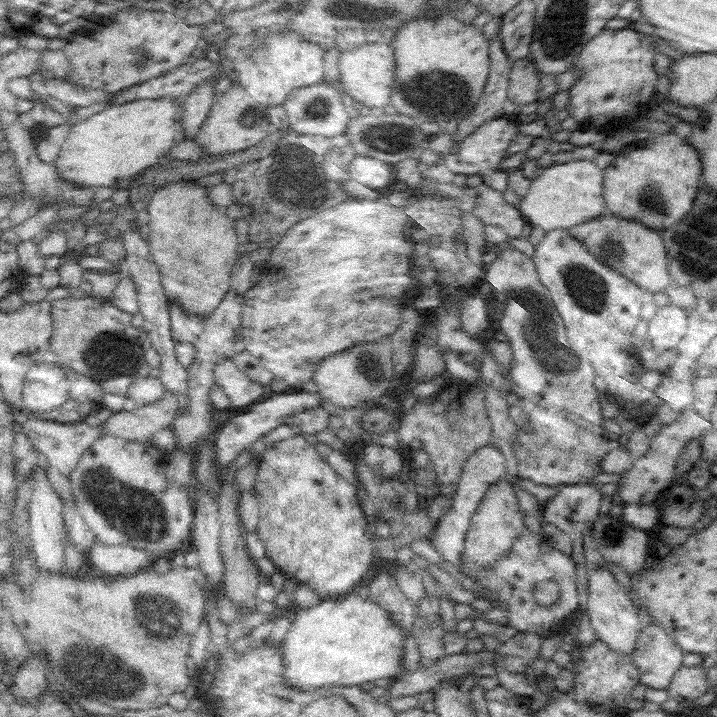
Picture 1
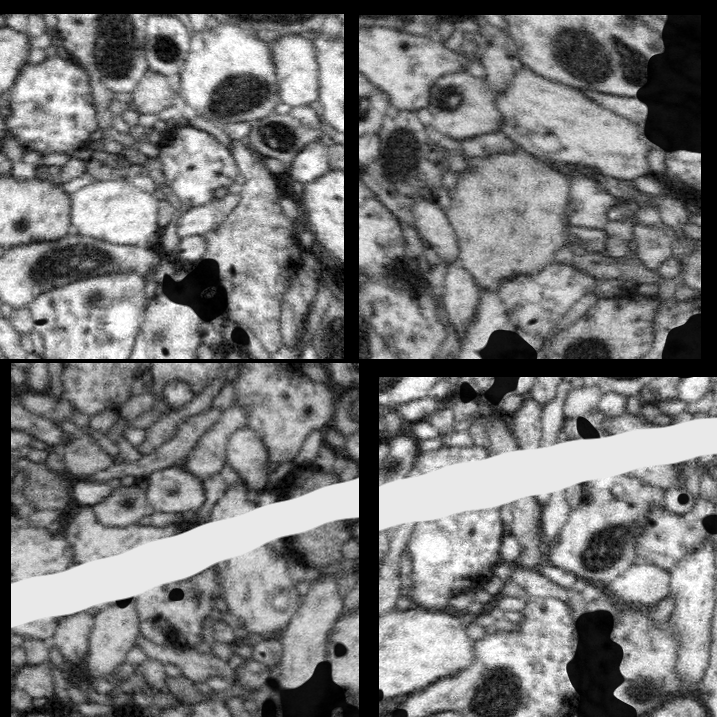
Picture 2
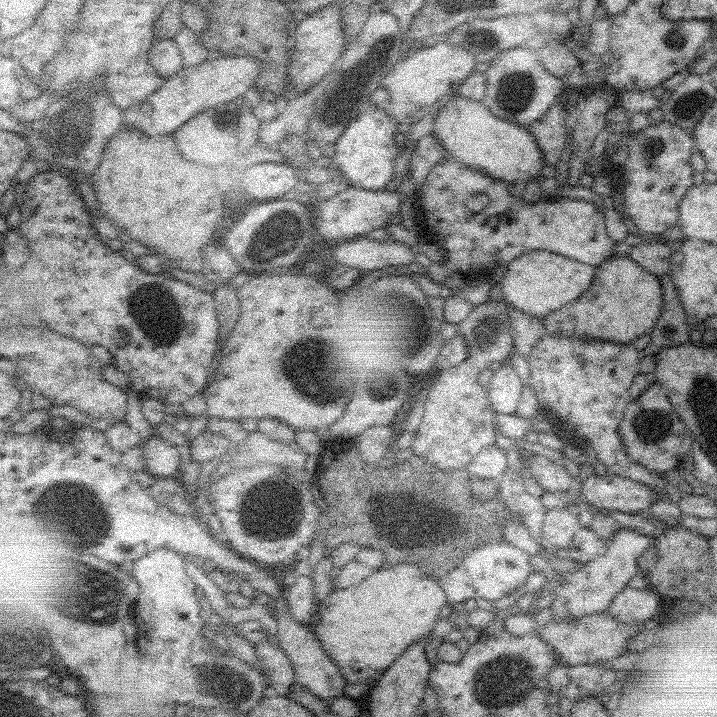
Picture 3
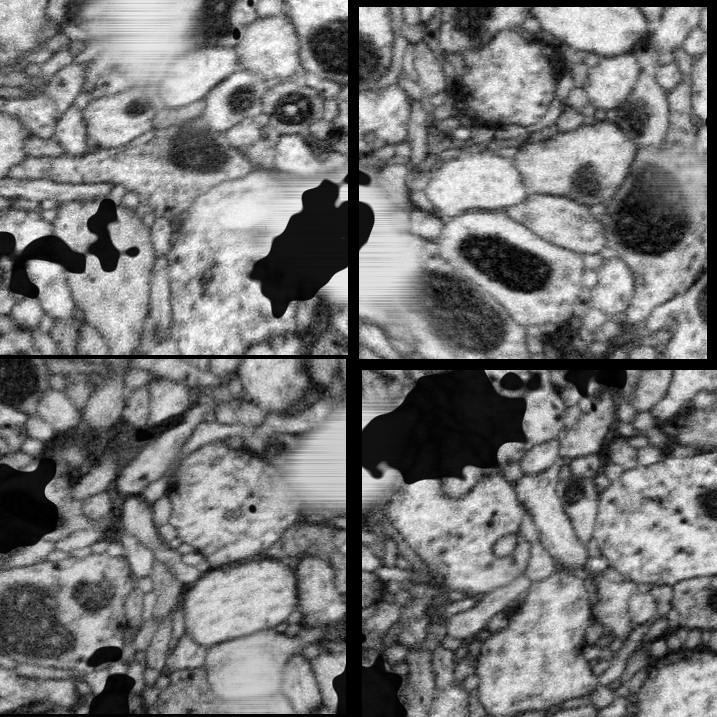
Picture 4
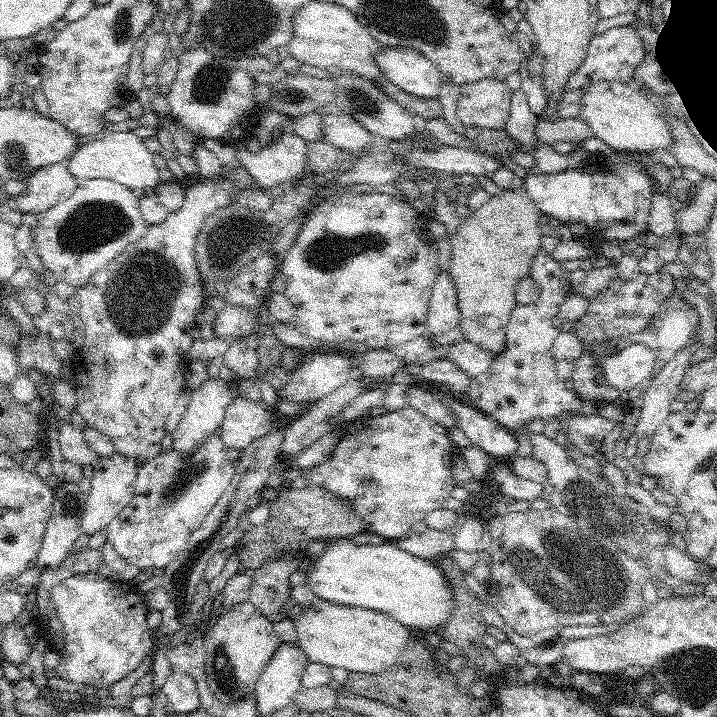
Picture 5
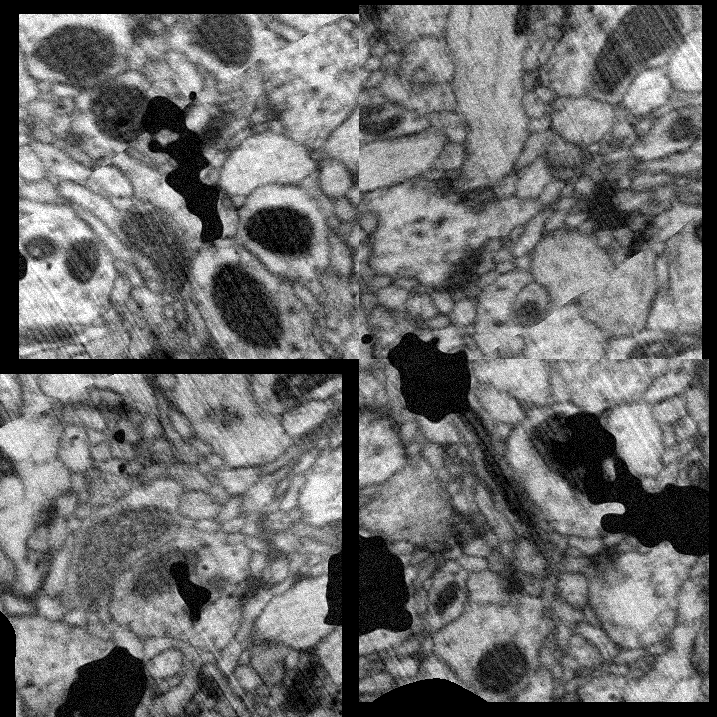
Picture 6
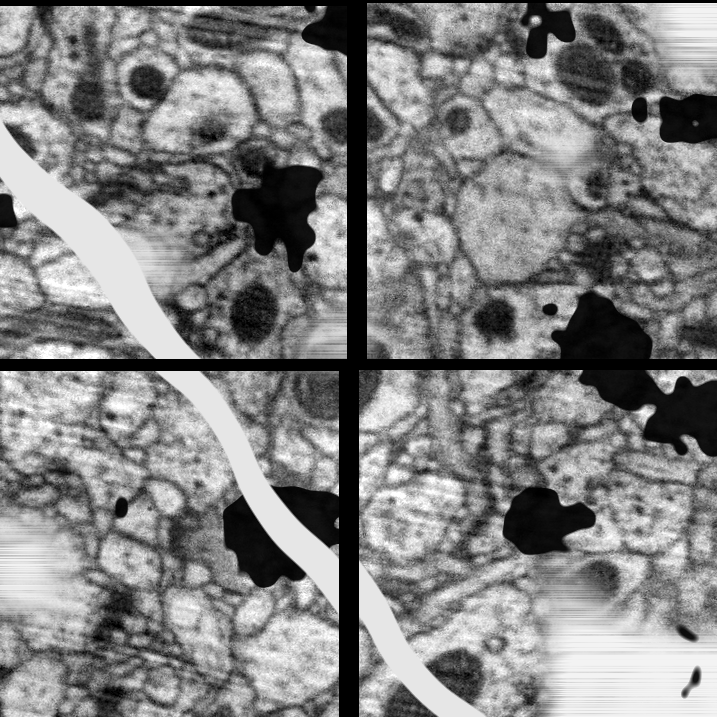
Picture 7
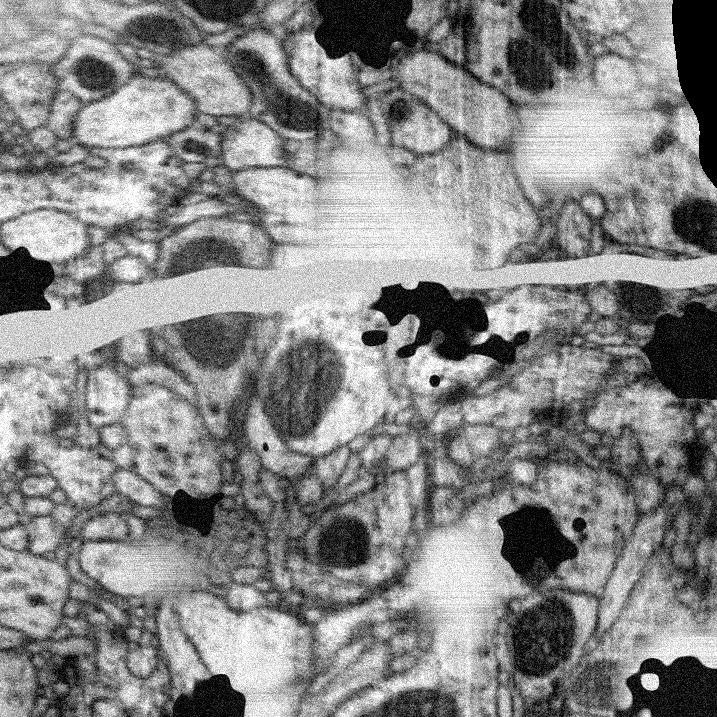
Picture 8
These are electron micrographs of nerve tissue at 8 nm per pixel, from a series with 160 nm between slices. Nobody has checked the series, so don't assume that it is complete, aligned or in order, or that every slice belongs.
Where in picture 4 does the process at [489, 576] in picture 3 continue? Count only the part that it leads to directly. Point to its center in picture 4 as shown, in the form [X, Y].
[538, 459]

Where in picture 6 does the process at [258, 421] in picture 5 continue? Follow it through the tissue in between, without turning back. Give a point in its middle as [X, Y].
[505, 409]

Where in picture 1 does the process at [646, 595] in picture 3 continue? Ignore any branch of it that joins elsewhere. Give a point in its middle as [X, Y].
[659, 659]

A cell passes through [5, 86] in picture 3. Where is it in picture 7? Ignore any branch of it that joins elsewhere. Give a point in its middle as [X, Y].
[683, 78]

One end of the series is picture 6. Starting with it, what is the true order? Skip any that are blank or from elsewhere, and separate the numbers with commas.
6, 5, 4, 1, 2, 7, 8, 3

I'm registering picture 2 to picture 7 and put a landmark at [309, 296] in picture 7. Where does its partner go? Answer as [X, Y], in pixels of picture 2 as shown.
[313, 253]

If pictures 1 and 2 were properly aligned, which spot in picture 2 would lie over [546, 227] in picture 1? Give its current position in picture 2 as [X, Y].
[140, 235]

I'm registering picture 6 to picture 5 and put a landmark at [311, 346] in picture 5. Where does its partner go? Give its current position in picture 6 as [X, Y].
[98, 337]

